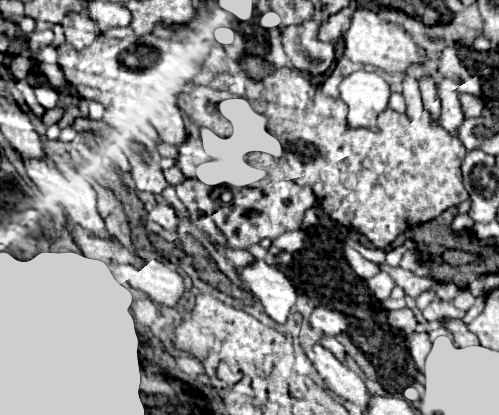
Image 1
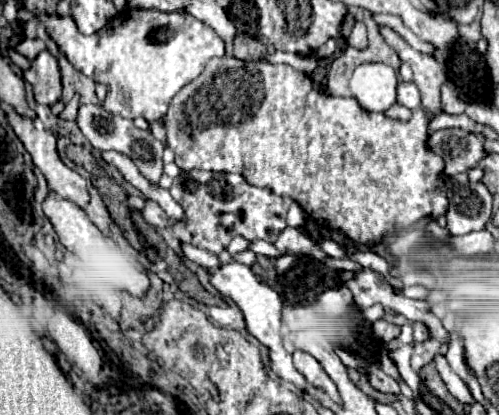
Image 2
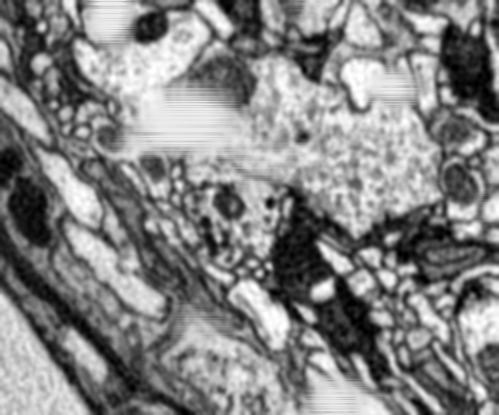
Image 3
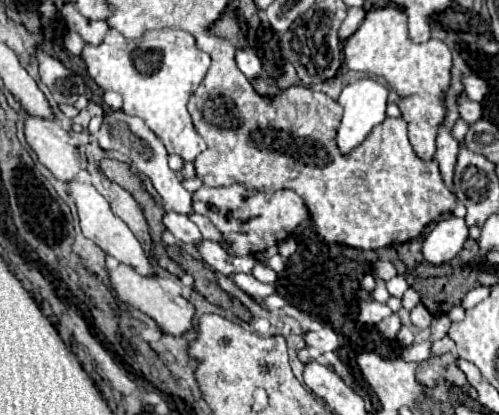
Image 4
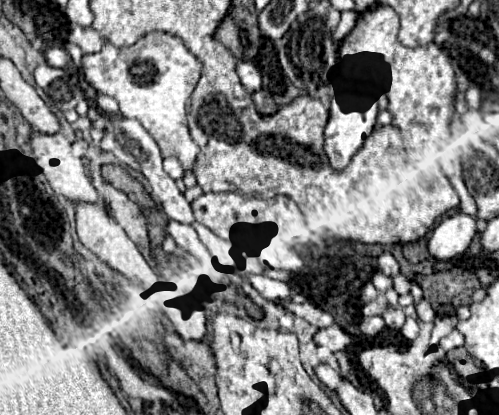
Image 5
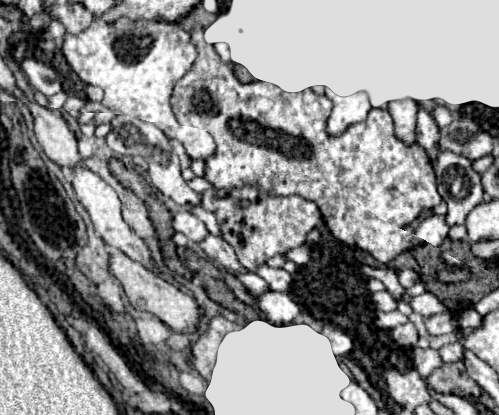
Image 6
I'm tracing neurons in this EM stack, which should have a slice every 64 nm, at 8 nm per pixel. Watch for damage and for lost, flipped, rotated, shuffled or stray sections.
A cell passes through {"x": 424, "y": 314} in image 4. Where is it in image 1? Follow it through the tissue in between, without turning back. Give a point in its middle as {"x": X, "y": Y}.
{"x": 441, "y": 308}

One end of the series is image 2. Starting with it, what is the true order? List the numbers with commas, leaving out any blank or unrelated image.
2, 3, 1, 6, 4, 5

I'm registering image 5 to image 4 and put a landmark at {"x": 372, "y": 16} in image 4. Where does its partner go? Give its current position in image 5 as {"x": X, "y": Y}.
{"x": 366, "y": 19}

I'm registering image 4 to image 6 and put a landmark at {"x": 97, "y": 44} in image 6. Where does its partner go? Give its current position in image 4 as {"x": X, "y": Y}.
{"x": 113, "y": 49}

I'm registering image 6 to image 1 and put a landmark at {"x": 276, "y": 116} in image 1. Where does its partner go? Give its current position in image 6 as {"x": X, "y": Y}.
{"x": 264, "y": 111}

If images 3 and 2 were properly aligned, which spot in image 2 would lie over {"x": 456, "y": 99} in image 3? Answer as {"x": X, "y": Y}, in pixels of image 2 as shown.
{"x": 463, "y": 111}

